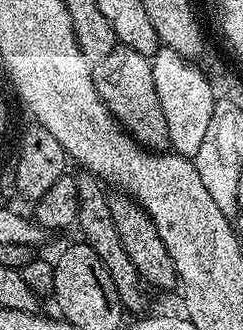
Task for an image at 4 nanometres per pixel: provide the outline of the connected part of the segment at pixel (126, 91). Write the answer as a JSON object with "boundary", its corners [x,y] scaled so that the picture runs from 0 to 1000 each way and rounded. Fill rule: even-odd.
{"boundary":[[[477,136],[465,161],[387,194],[391,267],[416,306],[449,330],[461,358],[580,445],[613,458],[683,461],[700,448],[695,379],[679,379],[679,342],[663,342],[663,306],[646,306],[646,258],[630,245],[621,179],[547,148]]]}

